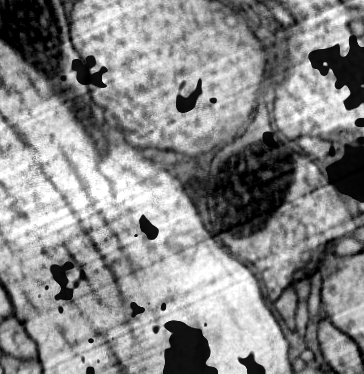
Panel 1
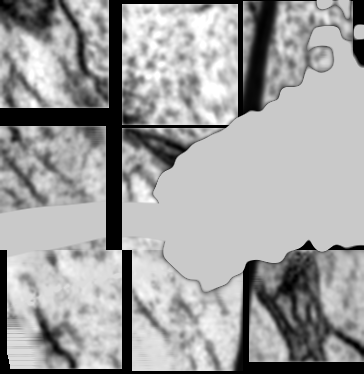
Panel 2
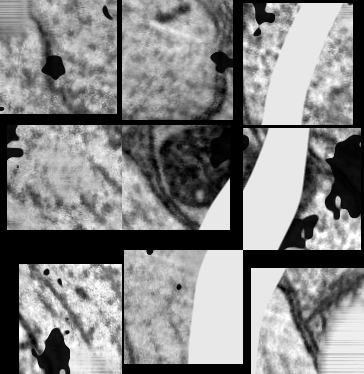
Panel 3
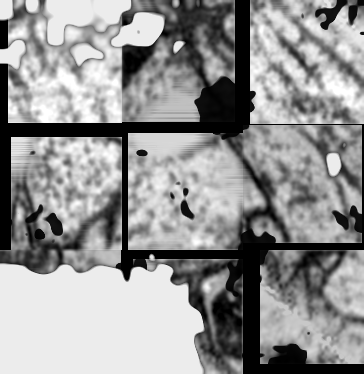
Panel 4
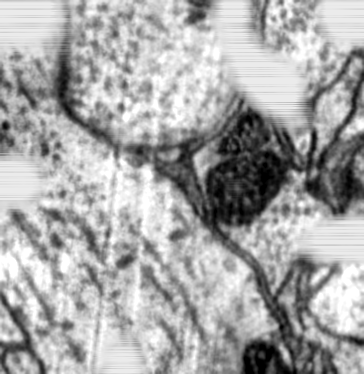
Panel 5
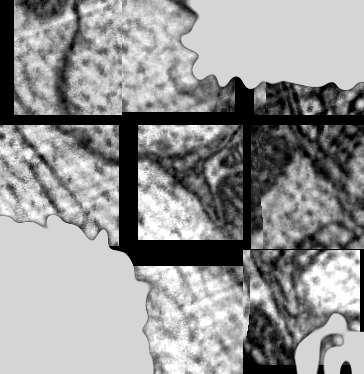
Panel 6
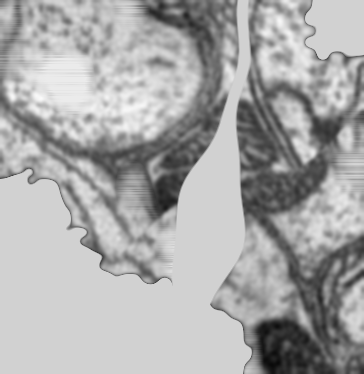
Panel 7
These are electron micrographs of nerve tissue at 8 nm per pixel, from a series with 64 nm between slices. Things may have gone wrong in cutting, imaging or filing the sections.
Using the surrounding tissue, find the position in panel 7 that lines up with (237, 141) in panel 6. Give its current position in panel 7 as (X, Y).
(189, 140)

